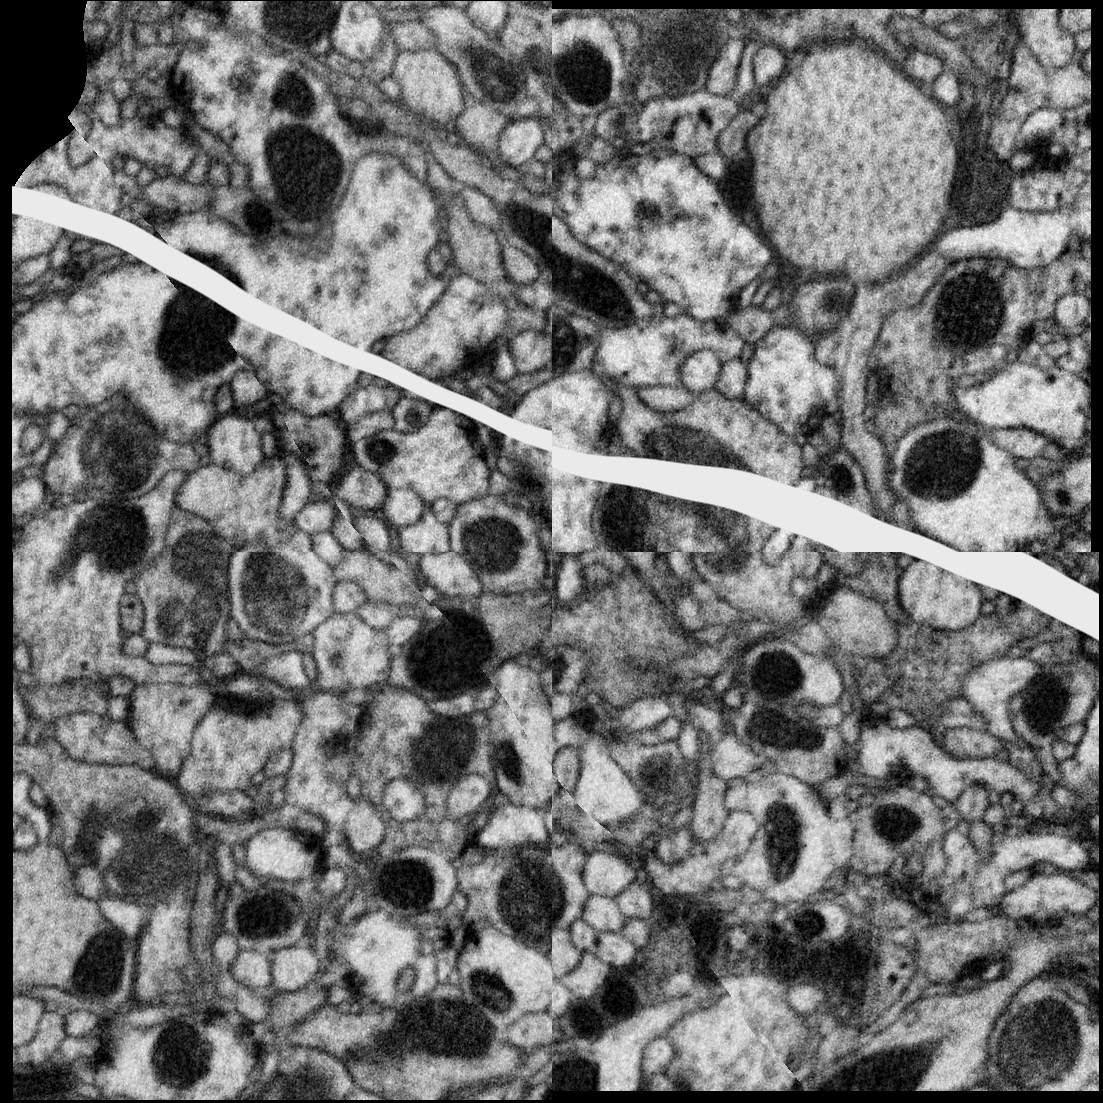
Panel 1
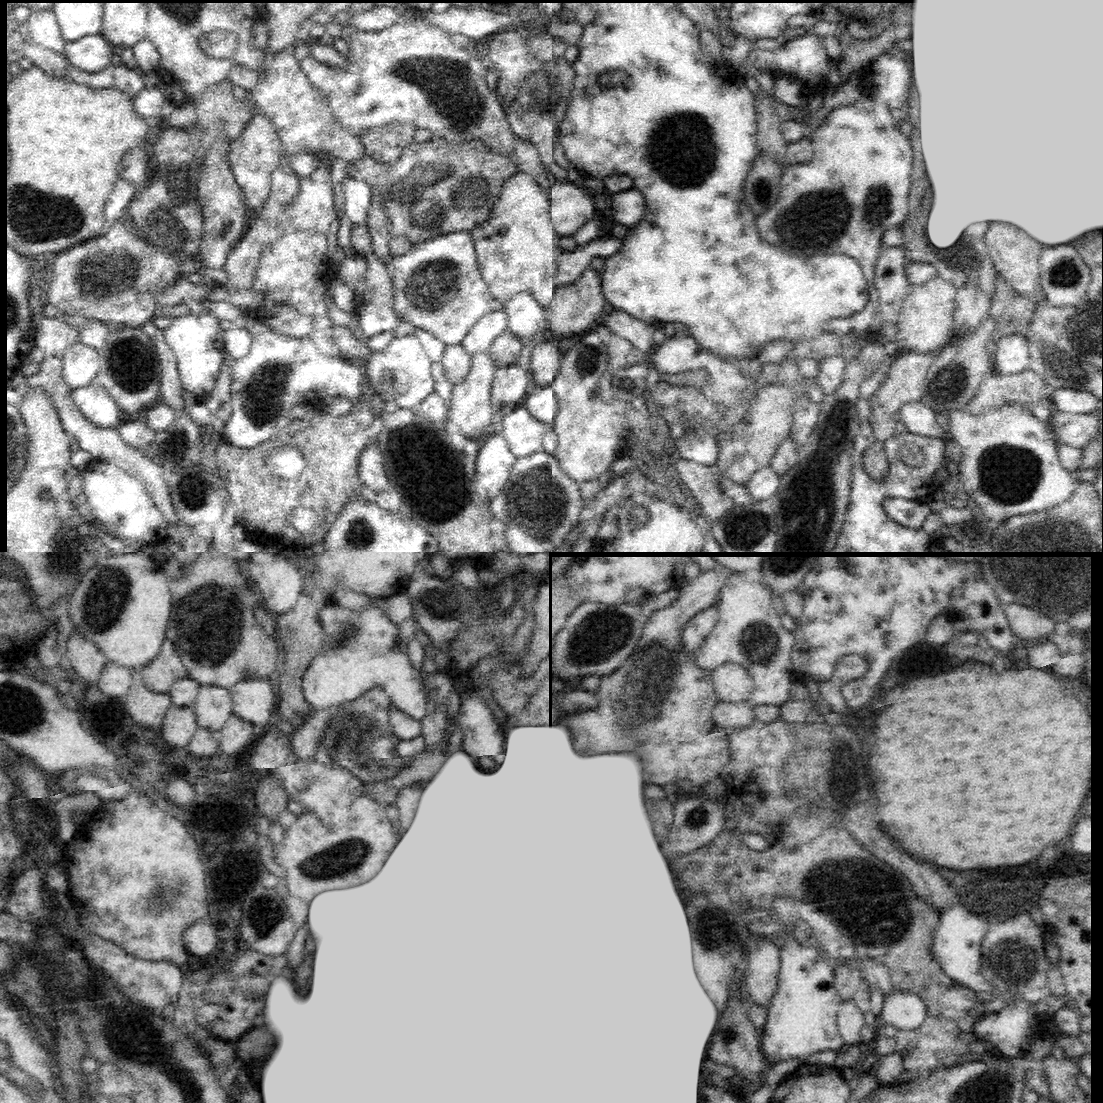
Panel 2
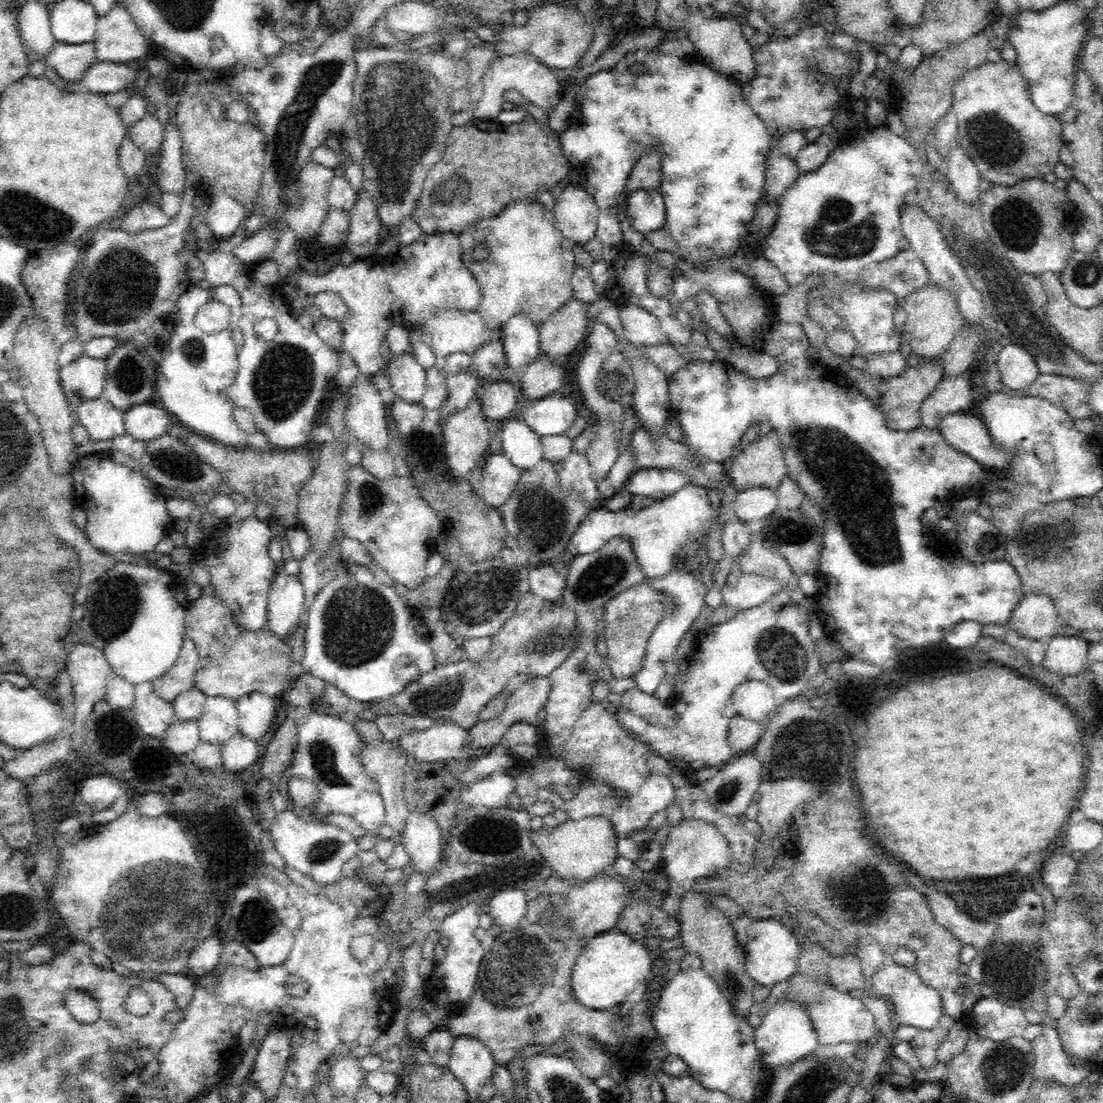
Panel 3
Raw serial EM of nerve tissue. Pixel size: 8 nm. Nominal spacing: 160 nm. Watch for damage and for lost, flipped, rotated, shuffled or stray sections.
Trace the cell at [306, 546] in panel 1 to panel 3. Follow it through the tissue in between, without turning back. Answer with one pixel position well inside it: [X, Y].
[417, 280]

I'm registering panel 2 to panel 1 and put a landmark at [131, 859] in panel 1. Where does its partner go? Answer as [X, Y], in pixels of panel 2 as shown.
[157, 213]

